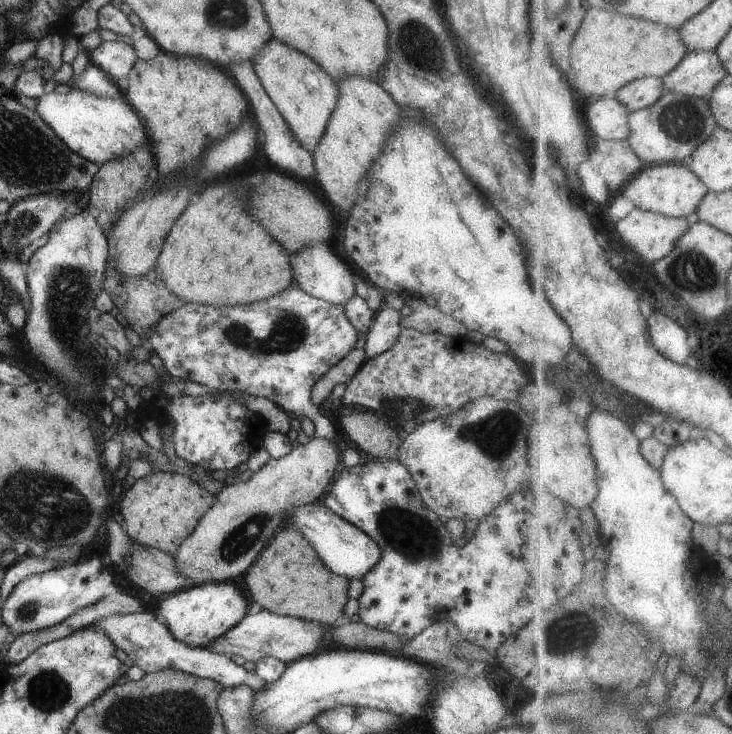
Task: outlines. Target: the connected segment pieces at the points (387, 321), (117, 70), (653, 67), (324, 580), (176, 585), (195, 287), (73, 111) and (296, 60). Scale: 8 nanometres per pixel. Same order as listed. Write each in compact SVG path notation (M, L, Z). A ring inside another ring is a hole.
M388 307L375 312L366 335L365 359L372 359L392 348L404 329L400 325L401 316L400 311Z
M105 40L88 52L88 57L90 63L100 68L114 83L128 76L138 60L132 45Z
M592 8L586 16L586 22L584 22L582 30L576 36L576 42L572 44L572 64L578 72L574 88L581 92L582 96L585 96L589 102L592 102L594 99L617 95L621 88L632 81L647 76L659 76L660 78L668 76L684 62L684 59L691 52L680 32L681 29L676 30L670 28L670 26L664 26L664 24L648 22L644 18L622 16L622 14L616 14L616 12Z
M282 528L259 553L244 576L252 600L264 610L332 627L342 618L349 601L350 581L332 574L316 555L314 548L296 528Z
M135 541L131 542L129 552L125 573L138 588L162 598L170 592L180 591L180 588L194 586L177 574L172 555Z
M224 180L209 184L206 190L193 198L180 214L176 223L165 237L158 256L155 274L165 288L184 303L208 304L208 306L244 306L252 305L258 300L284 292L293 283L290 267L291 255L258 222L250 220L242 210L242 184L238 180Z
M76 89L68 90L66 94L42 92L36 99L36 112L71 152L98 166L140 147L150 147L144 122L124 98L102 97Z
M274 38L265 45L260 55L252 60L252 64L262 87L280 112L289 132L292 132L304 151L314 152L324 132L327 132L328 121L340 96L336 82L312 58Z

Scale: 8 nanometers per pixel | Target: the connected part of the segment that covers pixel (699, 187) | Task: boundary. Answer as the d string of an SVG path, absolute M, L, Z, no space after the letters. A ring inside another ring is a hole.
M664 163L646 166L640 175L622 192L637 207L666 214L670 217L687 218L699 212L700 206L712 190L688 163Z

